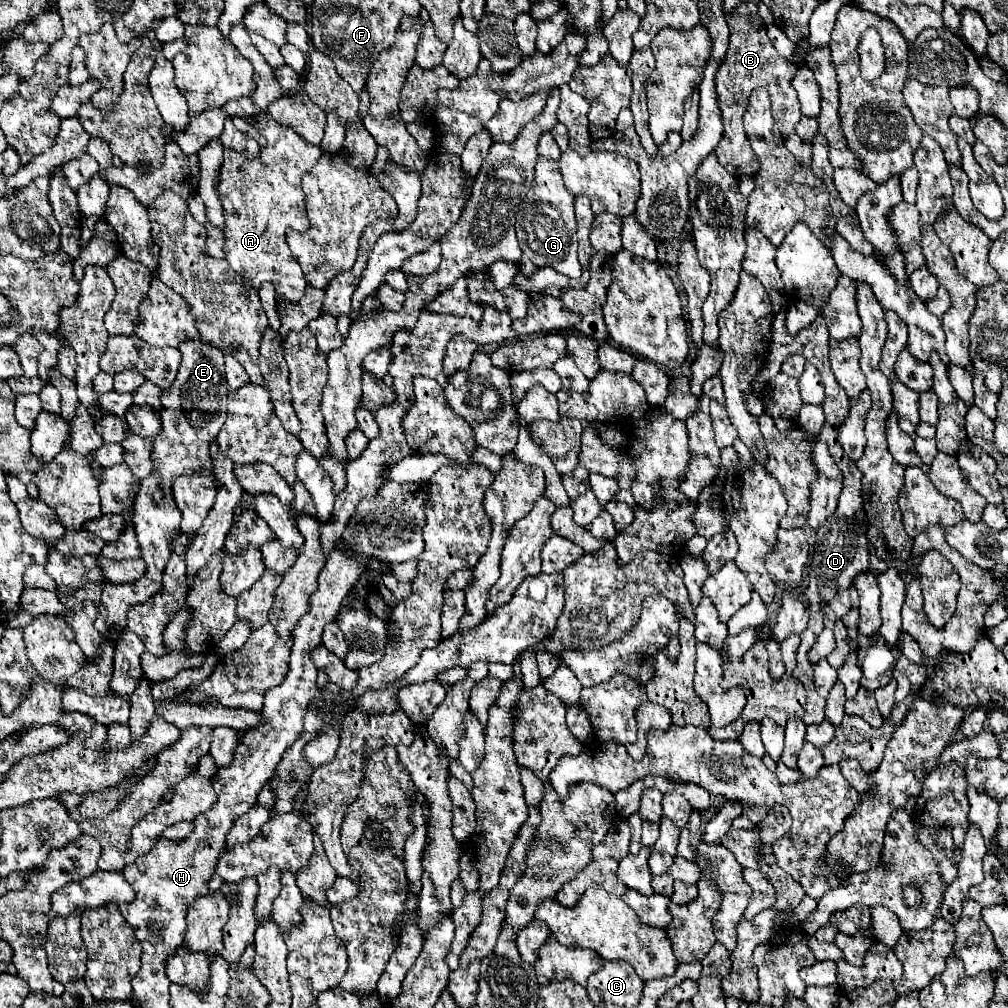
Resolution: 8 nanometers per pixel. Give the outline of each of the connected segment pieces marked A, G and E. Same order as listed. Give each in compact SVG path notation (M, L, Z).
M261 113L255 125L267 139L259 159L249 159L243 153L225 149L219 199L225 215L225 259L231 269L245 279L245 287L261 289L265 281L273 283L275 295L297 303L307 287L305 275L289 251L285 241L287 229L307 231L309 221L305 213L305 197L301 189L301 175L313 169L323 151L303 141L293 129L279 125L269 113Z
M545 157L537 159L535 185L529 189L521 205L521 213L517 215L517 239L521 251L537 267L551 267L557 273L567 275L571 279L581 277L581 265L577 261L577 227L573 195L563 185L557 161L549 161Z
M201 337L197 341L185 341L179 345L181 351L181 365L177 377L169 389L161 395L161 421L163 429L153 441L153 463L155 471L141 481L139 489L135 491L135 509L133 509L133 523L139 541L141 555L147 563L145 577L129 583L129 585L109 585L105 583L103 597L99 605L99 618L95 628L103 637L116 641L127 625L127 611L141 601L147 601L153 593L161 589L161 579L165 565L171 557L171 539L179 533L181 513L173 501L171 481L181 473L191 475L195 467L211 469L209 457L209 443L217 437L221 425L225 423L225 397L229 393L225 385L225 361L223 353L215 345L205 345Z

